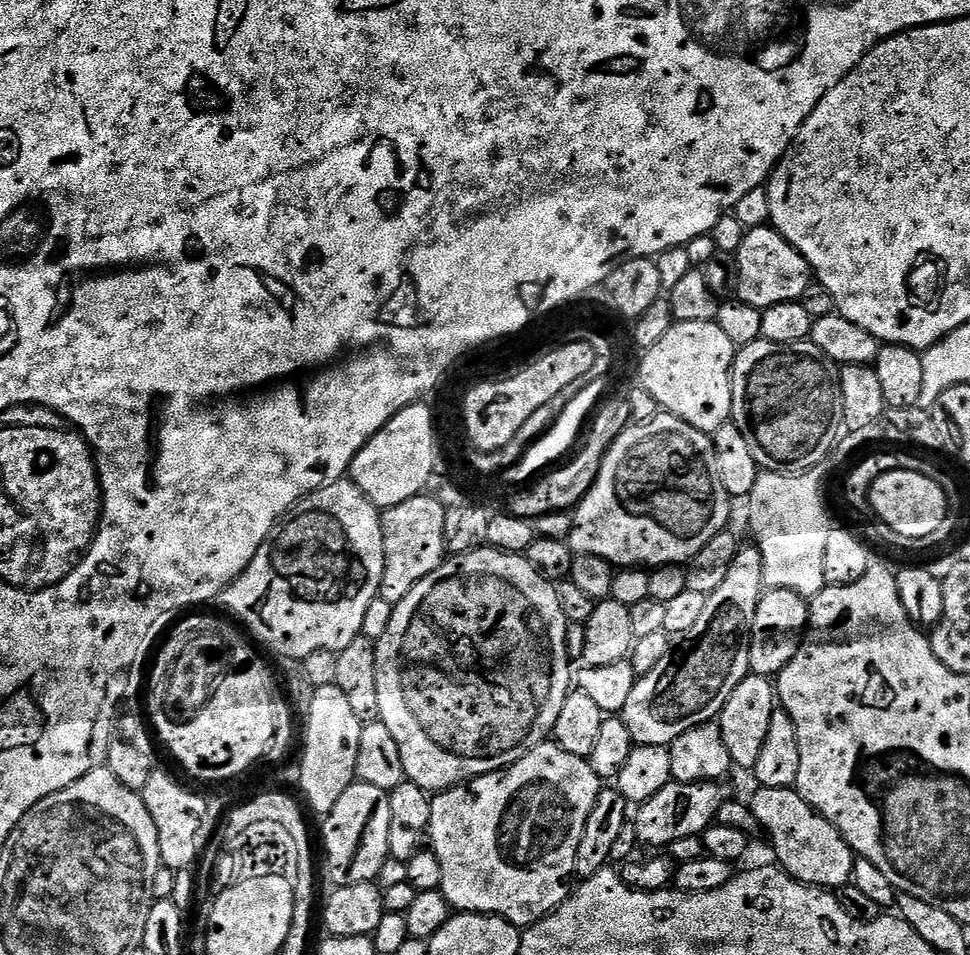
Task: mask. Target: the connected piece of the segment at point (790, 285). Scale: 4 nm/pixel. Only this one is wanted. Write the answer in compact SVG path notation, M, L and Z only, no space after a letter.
M771 226L749 228L745 231L742 246L736 257L735 295L742 302L761 310L778 306L782 302L799 301L808 284L813 283L814 273L806 258L787 238Z

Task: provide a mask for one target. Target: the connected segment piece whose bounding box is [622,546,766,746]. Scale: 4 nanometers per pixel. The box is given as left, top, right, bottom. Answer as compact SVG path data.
M744 546L737 552L734 562L730 564L730 574L722 581L722 586L708 595L706 611L702 619L673 647L672 653L650 674L637 679L634 690L630 694L630 702L626 702L622 719L630 730L633 741L637 745L658 744L671 746L673 742L688 730L715 721L726 706L730 694L738 690L738 682L742 682L750 674L750 642L754 614L758 610L760 597L764 595L764 558L756 546Z

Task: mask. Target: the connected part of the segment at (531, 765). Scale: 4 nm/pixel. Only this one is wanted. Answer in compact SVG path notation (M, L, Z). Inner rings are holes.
M545 742L529 750L521 760L514 762L509 768L502 768L499 772L491 772L485 776L477 776L474 780L435 793L431 797L432 809L430 810L427 839L430 841L431 851L435 852L438 862L442 866L440 888L448 903L452 905L453 909L459 910L461 913L474 912L500 916L521 930L531 928L539 920L555 912L570 895L568 879L573 879L576 876L574 858L578 858L578 842L582 842L582 830L586 830L590 810L594 810L596 799L600 796L601 791L602 781L585 757L570 754L566 750L562 750L560 745L555 742Z

